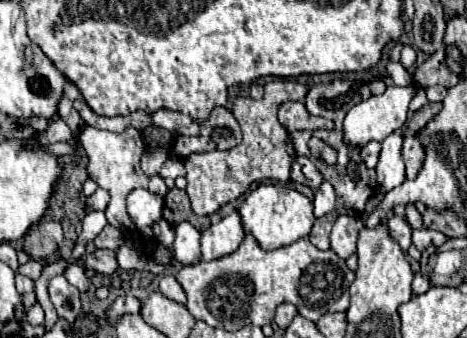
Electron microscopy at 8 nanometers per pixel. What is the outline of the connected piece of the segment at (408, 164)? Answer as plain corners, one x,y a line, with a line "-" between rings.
409,136
409,138
403,140
401,154
403,154
405,168
407,168
405,176
407,176
407,180
413,180
417,176
419,168
423,166
423,146
417,140
417,136

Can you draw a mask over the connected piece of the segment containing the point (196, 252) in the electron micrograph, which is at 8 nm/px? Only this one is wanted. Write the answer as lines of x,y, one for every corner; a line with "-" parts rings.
189,222
175,224
175,242
173,242
175,258
183,264
197,264
201,260
199,240
201,240
201,232
193,224

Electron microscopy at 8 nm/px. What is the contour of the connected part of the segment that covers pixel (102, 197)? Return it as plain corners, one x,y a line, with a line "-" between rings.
99,188
93,196
87,198
85,204
87,204
87,210
105,210
107,202
109,202
109,194
103,188

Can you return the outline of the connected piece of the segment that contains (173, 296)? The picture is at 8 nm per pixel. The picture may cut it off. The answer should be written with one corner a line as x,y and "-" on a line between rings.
163,276
161,282
159,282
159,288
161,288
161,294
167,296
169,300
173,300
173,302
179,302
179,304
187,302
181,284
173,276

